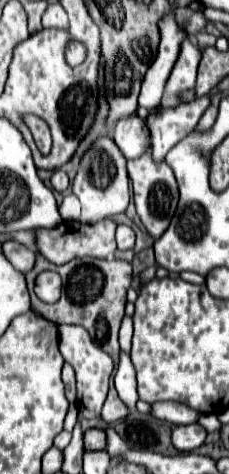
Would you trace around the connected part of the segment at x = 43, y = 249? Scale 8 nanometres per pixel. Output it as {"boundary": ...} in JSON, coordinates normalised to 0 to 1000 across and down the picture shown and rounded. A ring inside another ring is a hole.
{"boundary":[[[463,460],[419,473],[349,473],[349,468],[279,468],[253,481],[166,481],[148,485],[157,494],[157,532],[210,544],[227,557],[288,557],[314,544],[358,544],[358,540],[410,540],[410,544],[489,544],[507,532],[507,511],[498,511],[498,485],[507,473]]]}

